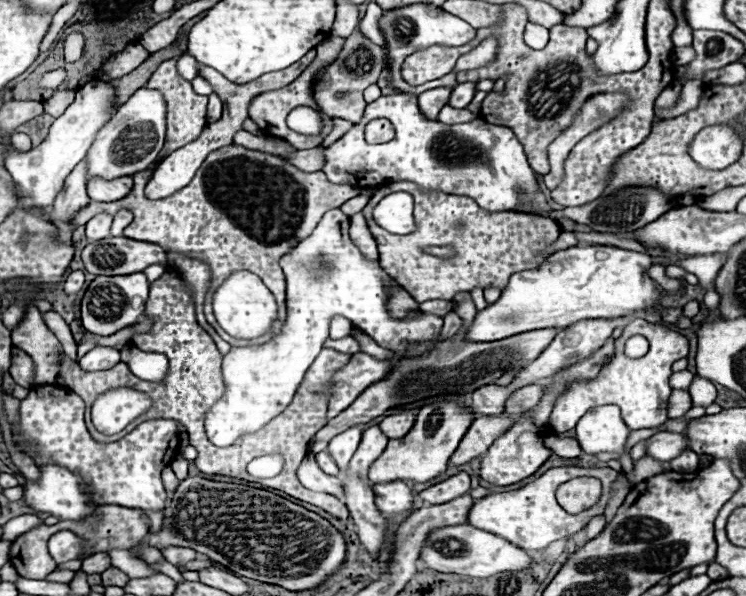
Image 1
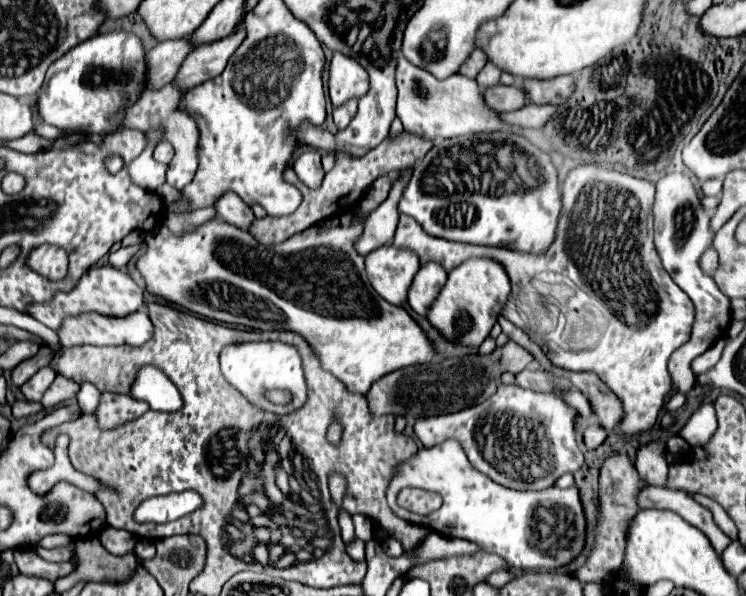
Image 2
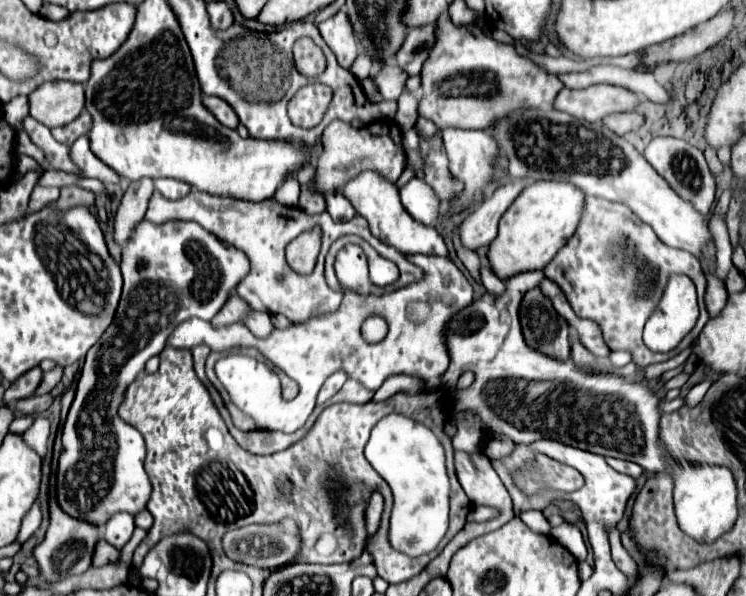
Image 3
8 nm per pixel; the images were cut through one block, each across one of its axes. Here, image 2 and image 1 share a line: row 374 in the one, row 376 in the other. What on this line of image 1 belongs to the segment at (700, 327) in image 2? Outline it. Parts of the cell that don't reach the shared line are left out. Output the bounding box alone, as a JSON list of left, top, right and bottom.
[670,370,694,390]

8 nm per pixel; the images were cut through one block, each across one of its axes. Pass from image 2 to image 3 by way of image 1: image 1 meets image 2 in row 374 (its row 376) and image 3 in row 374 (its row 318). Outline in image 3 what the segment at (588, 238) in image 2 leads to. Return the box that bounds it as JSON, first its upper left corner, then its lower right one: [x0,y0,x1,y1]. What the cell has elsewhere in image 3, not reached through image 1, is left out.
[542,196,710,382]

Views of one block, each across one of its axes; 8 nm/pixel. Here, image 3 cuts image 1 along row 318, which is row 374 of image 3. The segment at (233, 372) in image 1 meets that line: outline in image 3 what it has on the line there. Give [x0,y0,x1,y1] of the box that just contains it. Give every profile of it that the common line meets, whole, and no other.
[166,254,472,432]

